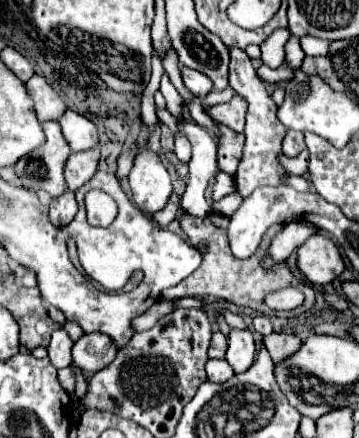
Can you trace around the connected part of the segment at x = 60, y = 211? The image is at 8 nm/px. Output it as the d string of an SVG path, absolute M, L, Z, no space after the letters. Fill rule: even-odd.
M66 190L64 194L50 200L50 220L58 228L68 226L76 212L78 212L78 204L76 204L74 192L70 192L70 190Z

